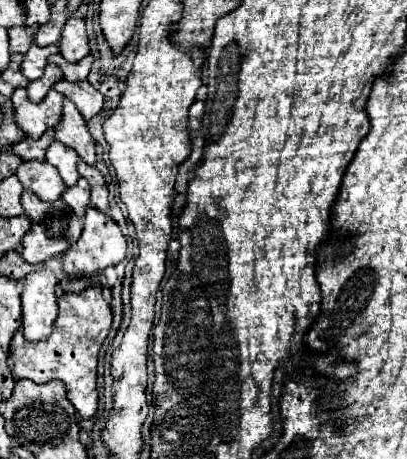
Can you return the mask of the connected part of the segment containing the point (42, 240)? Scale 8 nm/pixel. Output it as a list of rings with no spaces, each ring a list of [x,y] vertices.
[[[25,190],[21,194],[21,204],[23,204],[23,210],[27,214],[27,218],[31,220],[31,230],[27,232],[27,236],[23,238],[23,252],[21,256],[25,258],[25,262],[29,264],[43,264],[59,254],[63,254],[69,246],[73,246],[77,240],[79,240],[79,234],[81,234],[81,224],[75,216],[75,212],[63,202],[63,200],[57,200],[57,202],[41,202],[39,198],[35,198],[35,194],[31,190]]]

